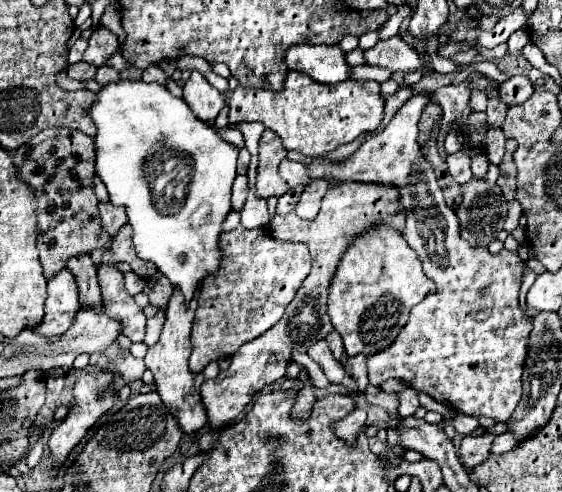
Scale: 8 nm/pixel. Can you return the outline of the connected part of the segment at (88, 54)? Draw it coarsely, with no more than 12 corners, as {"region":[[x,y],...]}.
{"region":[[99,26],[89,38],[83,62],[105,66],[119,50],[117,36]]}

